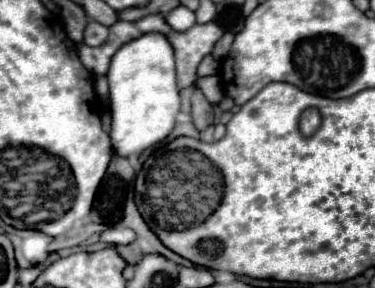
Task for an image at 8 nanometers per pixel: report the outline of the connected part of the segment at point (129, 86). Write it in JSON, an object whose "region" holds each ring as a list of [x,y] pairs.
{"region":[[[149,32],[121,46],[111,58],[107,80],[113,116],[109,136],[119,156],[139,156],[171,134],[179,112],[179,86],[175,82],[173,46],[165,34]]]}

